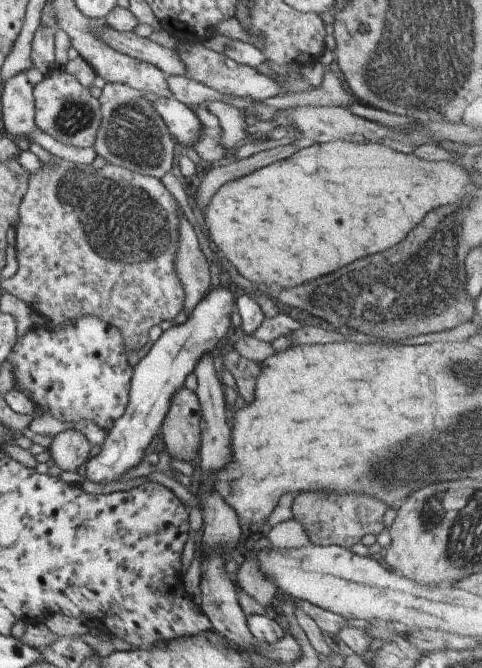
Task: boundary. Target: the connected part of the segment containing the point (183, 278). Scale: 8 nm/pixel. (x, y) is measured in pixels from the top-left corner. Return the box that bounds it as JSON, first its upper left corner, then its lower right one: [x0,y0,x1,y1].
[176,210,210,317]

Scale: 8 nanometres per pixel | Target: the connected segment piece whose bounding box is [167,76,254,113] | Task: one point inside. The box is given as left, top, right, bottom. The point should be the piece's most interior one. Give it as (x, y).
(192, 93)

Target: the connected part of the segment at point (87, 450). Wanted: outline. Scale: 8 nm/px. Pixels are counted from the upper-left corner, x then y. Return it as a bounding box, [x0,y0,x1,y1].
[50,429,93,472]

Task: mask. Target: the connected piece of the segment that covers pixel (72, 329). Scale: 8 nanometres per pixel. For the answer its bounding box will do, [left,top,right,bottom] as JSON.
[6,316,134,433]

